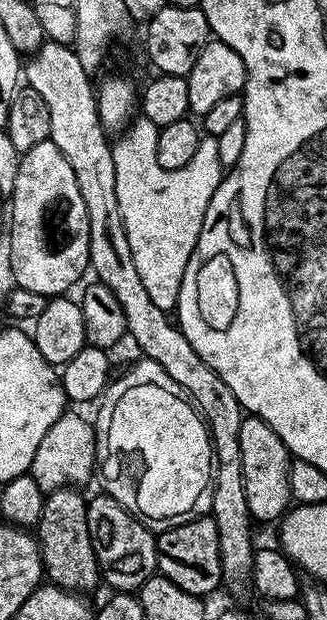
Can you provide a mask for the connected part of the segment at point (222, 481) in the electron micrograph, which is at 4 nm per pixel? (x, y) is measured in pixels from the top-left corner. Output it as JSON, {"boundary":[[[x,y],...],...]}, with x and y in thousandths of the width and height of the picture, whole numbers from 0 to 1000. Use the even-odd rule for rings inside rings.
{"boundary":[[[156,66],[135,68],[83,90],[67,121],[83,139],[98,140],[128,163],[141,163],[153,181],[153,227],[177,234],[190,253],[214,260],[214,273],[226,273],[226,292],[239,292],[239,311],[251,311],[275,363],[269,423],[278,442],[294,442],[284,445],[324,460],[349,479],[361,479],[361,492],[373,492],[373,505],[385,505],[388,539],[398,547],[404,540],[419,563],[431,566],[425,571],[495,589],[495,595],[520,602],[636,684],[654,735],[642,835],[667,853],[679,940],[688,948],[697,945],[703,958],[746,960],[771,947],[771,906],[783,897],[771,882],[777,839],[752,815],[740,731],[728,724],[728,692],[740,692],[752,665],[728,640],[716,640],[703,621],[691,621],[691,615],[679,615],[679,608],[667,608],[667,602],[642,595],[618,576],[606,576],[593,556],[569,550],[517,503],[471,492],[459,473],[446,473],[446,465],[434,461],[434,447],[422,447],[422,434],[398,408],[398,389],[385,389],[373,337],[361,337],[361,279],[333,216],[306,200],[284,123],[257,110],[251,98],[239,98],[229,81],[211,71]]]}

